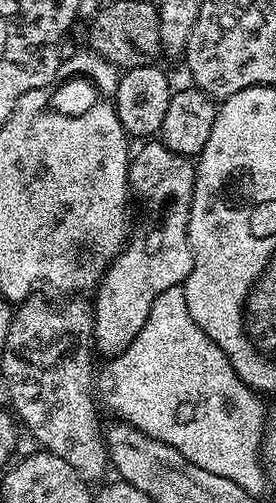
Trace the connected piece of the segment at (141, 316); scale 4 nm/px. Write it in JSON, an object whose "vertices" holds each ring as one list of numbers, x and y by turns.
{"vertices":[[152,139,141,145,144,146,137,153,135,150,128,167,128,184,135,200,137,197,144,204,144,226,140,233,131,234,130,240,109,265,94,293,96,322,90,325,90,333,94,338,95,352,105,353,103,356,108,359,117,357,122,351,126,351,126,347,130,347,130,343,134,343,134,337,138,335,138,331,142,331,150,315,150,307,154,307,154,299,158,299,162,291,170,291,170,287,183,283,192,270,188,220,196,182,196,166,189,158,180,157,167,149,159,140]]}

